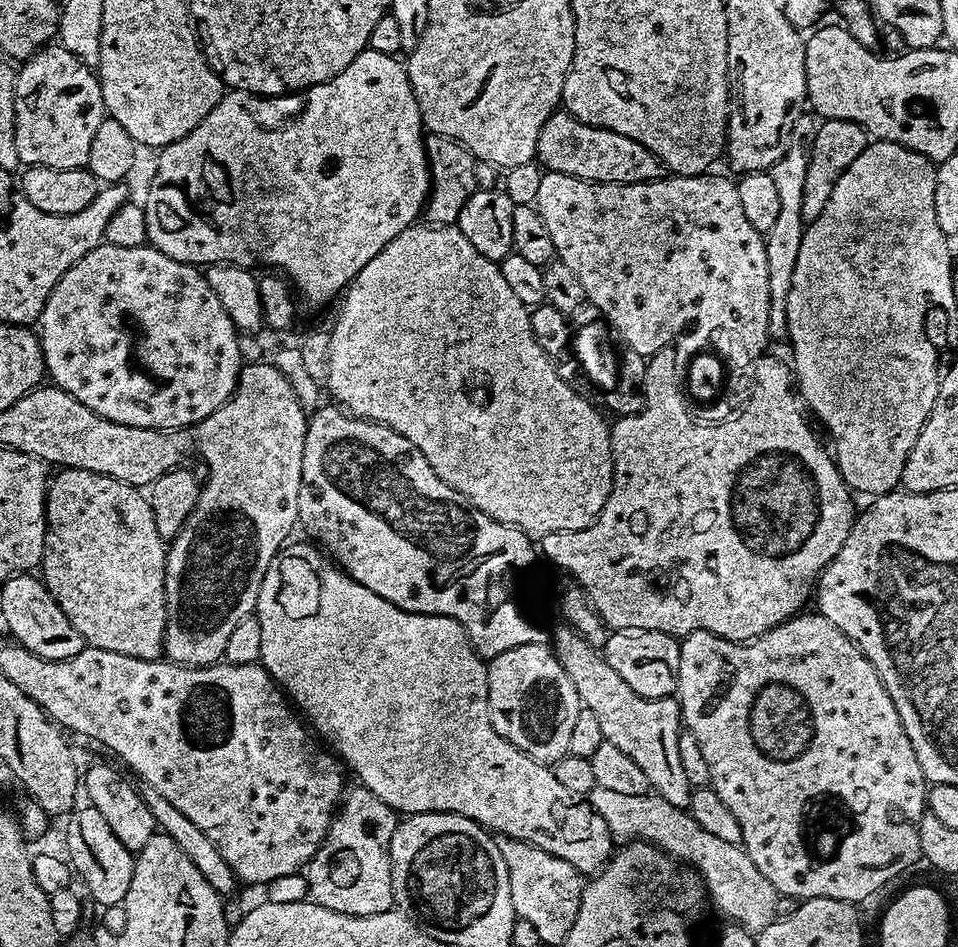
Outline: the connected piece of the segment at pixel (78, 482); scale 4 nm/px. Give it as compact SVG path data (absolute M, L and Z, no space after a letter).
M65 468L57 471L57 476L51 479L48 485L46 497L46 531L44 534L44 558L42 561L42 579L48 588L49 594L62 606L62 614L70 618L70 626L78 630L85 645L102 650L110 650L114 654L126 654L130 658L142 658L143 660L161 659L164 650L164 631L168 629L168 599L166 598L166 558L168 549L166 541L158 534L158 526L154 526L154 510L152 501L136 489L135 483L127 484L118 478L110 478L102 474L94 474L90 470L78 470L77 468Z

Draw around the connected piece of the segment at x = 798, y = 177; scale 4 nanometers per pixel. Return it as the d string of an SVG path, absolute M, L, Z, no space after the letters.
M805 110L798 122L794 122L792 138L788 141L788 149L784 157L770 169L774 178L774 186L778 189L779 213L771 230L763 233L766 246L766 267L770 270L770 302L772 303L772 319L770 336L773 341L784 340L788 335L788 319L786 318L786 302L788 291L794 282L794 266L798 266L798 250L802 250L805 222L802 218L802 190L806 190L806 170L808 154L812 139L816 136L818 120L811 111Z

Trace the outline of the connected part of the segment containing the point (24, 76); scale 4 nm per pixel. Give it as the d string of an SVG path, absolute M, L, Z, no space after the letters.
M45 46L19 67L12 101L16 111L14 146L21 165L37 168L87 165L94 134L106 119L100 78L89 65L74 58L70 50Z

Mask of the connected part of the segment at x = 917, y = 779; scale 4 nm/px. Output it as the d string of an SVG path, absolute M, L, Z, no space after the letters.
M811 611L783 620L766 634L747 642L727 640L709 632L691 632L683 637L680 640L676 683L680 719L686 731L694 734L694 742L698 742L702 758L706 758L706 766L710 766L710 787L718 794L718 798L722 798L722 802L726 802L730 814L738 818L738 826L742 826L743 849L762 870L762 874L774 884L779 895L784 898L800 896L796 898L801 901L821 896L857 902L886 887L895 876L902 875L915 860L921 859L918 826L926 811L929 785L922 774L922 766L918 766L914 746L910 738L906 738L898 710L882 678L878 678L878 670L874 670L871 662L860 653L860 647L846 638L846 634L842 634L842 630L838 630L830 618L820 615L819 611Z

